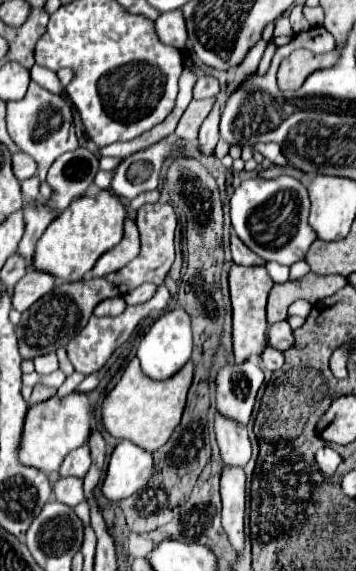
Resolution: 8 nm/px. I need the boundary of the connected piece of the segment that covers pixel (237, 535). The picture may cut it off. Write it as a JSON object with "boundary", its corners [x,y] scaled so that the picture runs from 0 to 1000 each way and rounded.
{"boundary":[[[626,820],[621,830],[621,918],[638,928],[649,956],[666,970],[688,960],[688,827],[683,820]]]}

